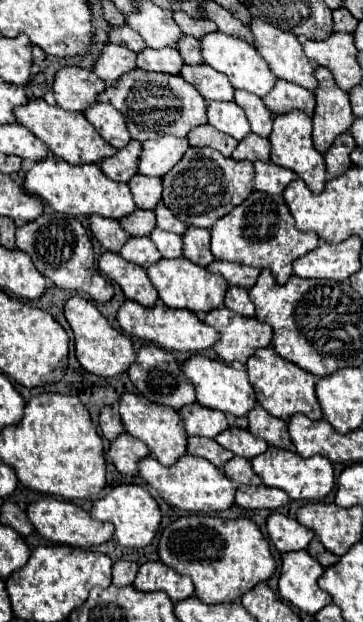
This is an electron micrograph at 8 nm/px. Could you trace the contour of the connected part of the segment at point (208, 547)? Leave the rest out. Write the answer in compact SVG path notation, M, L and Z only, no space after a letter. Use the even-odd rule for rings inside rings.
M190 515L170 523L160 535L158 557L176 573L188 575L194 583L196 597L208 605L242 597L256 583L266 581L276 569L268 541L250 519L222 519L216 515Z

